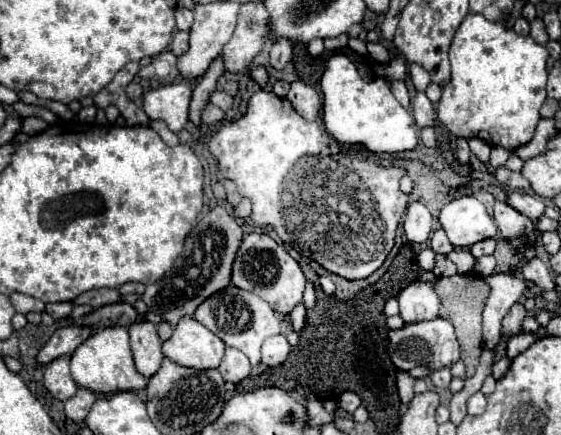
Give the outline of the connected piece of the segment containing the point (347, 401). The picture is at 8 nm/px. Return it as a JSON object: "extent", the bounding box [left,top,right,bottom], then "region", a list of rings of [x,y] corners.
{"extent":[338,392,362,414],"region":[[[346,392],[346,394],[342,394],[342,396],[338,398],[338,406],[340,406],[344,412],[348,412],[348,414],[352,414],[360,404],[362,404],[360,398],[358,398],[356,394],[350,394],[350,392]]]}

